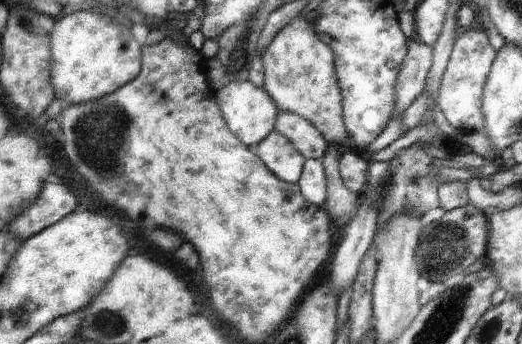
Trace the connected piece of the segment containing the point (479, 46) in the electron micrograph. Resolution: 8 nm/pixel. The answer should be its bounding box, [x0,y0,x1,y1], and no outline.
[436,29,497,131]

